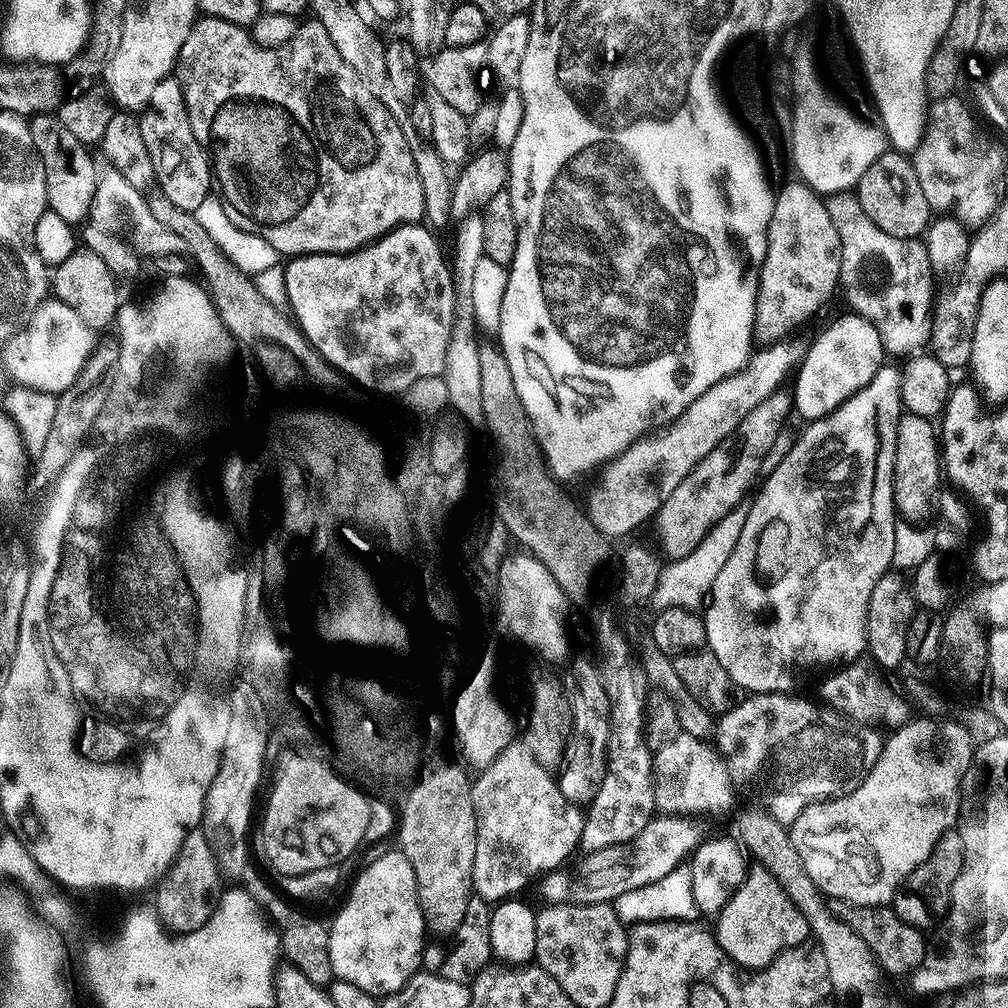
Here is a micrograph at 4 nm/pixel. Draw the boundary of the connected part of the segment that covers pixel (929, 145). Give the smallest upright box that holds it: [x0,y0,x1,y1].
[910,94,1004,226]

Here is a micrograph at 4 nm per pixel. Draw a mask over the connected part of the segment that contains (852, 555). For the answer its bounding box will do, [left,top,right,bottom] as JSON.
[702,362,902,694]

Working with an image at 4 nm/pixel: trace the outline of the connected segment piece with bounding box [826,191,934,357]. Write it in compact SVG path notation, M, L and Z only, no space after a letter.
M851 191L829 195L826 203L830 218L840 235L840 284L852 307L849 309L876 327L884 343L885 353L894 352L904 357L919 353L928 340L930 313L934 303L934 269L928 261L927 243L920 238L894 238L878 230L878 226L866 218L862 206Z

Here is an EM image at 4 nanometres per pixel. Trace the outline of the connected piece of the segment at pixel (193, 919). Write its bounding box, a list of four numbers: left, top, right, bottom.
[154,831,222,934]

